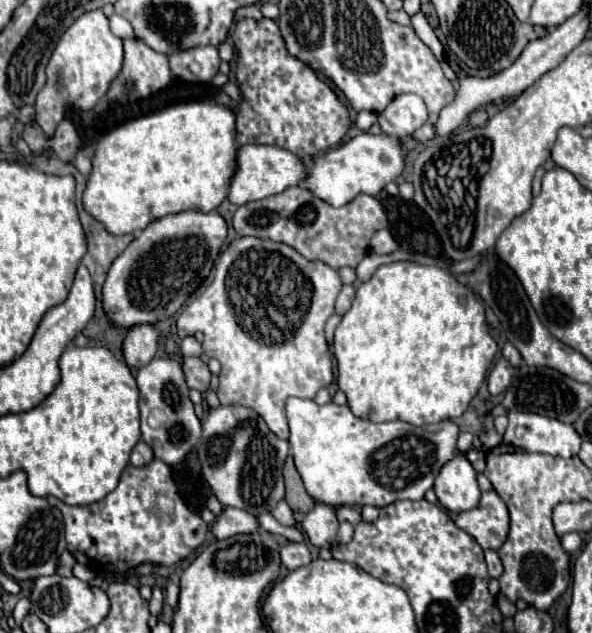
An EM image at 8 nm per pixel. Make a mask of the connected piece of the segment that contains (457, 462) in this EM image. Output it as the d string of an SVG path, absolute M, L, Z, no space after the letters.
M462 452L442 466L434 482L434 492L440 504L452 514L476 508L482 492L476 482L476 470Z

